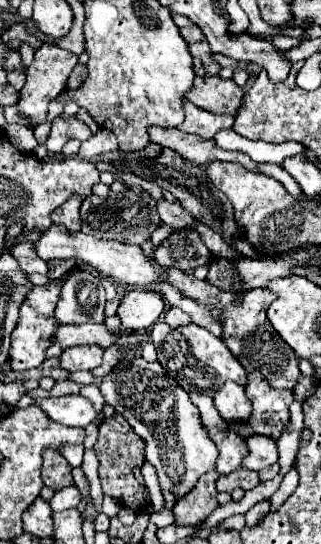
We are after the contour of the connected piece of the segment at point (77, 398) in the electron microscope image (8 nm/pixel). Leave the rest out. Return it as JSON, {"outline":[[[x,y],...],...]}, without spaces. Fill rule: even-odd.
{"outline":[[[81,395],[35,399],[33,405],[37,405],[55,423],[67,427],[87,427],[97,417],[97,411],[93,409],[91,401]]]}

